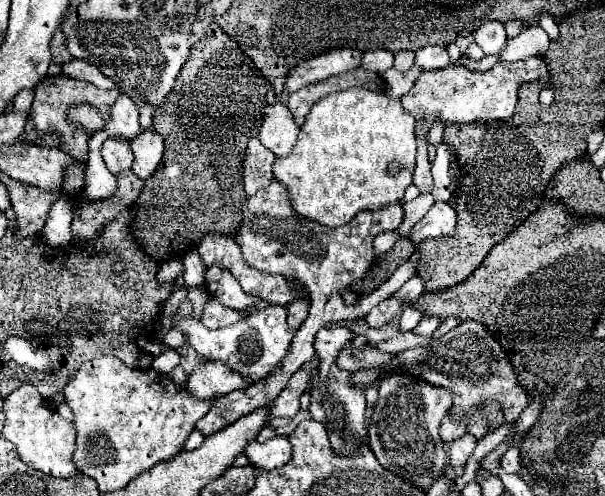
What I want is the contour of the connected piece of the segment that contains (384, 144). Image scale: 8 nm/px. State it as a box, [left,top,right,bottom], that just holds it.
[274,88,416,228]

